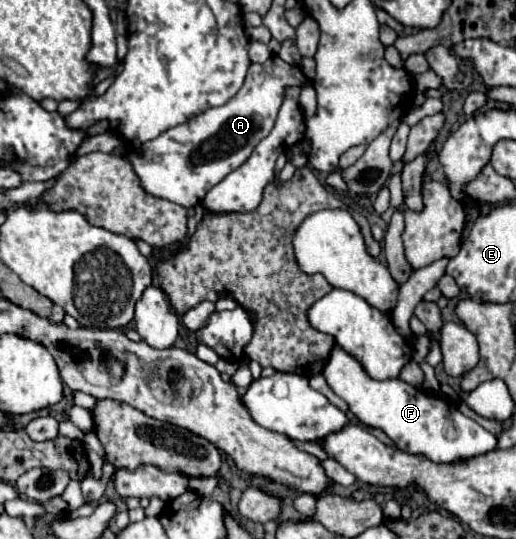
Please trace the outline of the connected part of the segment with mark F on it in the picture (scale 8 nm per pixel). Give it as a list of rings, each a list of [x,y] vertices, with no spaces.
[[[337,346],[323,368],[323,376],[333,392],[349,404],[349,410],[363,424],[381,428],[403,452],[423,454],[433,462],[455,462],[491,452],[497,446],[497,438],[475,420],[463,416],[455,402],[445,400],[439,394],[429,394],[403,380],[369,380],[369,376],[361,372],[361,364],[357,364],[351,356],[345,356],[345,352]]]

